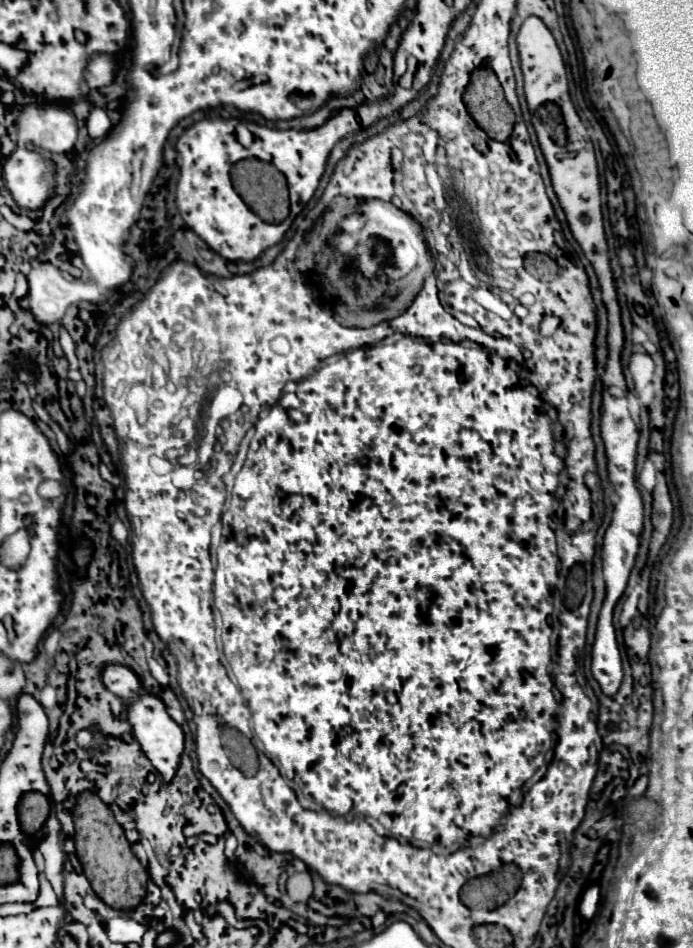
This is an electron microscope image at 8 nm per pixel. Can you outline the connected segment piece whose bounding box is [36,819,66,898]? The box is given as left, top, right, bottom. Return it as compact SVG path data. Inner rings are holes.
M48 819L42 833L36 837L36 841L38 841L40 853L44 855L45 876L57 897L62 898L64 889L63 865L66 855L62 851L60 841L58 841L58 831L60 831L60 825L56 823L56 819Z

